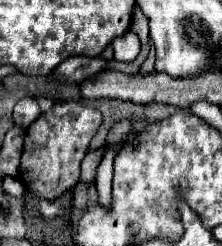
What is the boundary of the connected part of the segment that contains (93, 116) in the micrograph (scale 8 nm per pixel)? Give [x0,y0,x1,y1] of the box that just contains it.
[20,100,102,200]

